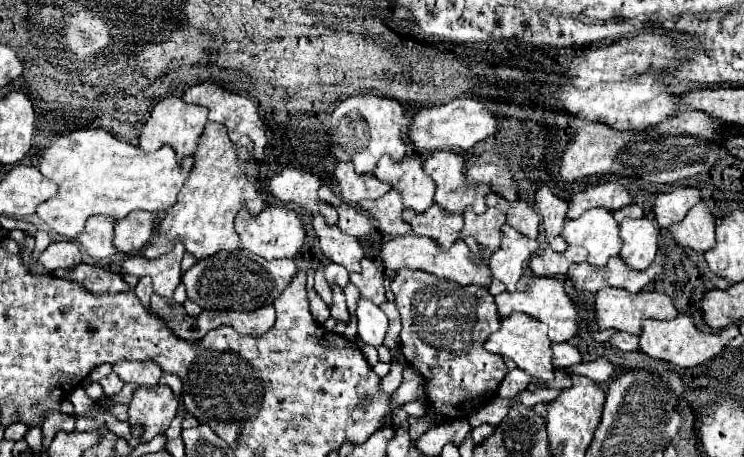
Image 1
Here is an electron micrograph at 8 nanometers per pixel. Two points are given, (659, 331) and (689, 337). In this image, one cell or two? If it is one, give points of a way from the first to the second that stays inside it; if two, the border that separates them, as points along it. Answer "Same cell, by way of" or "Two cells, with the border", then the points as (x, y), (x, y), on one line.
Same cell, by way of (674, 337)

